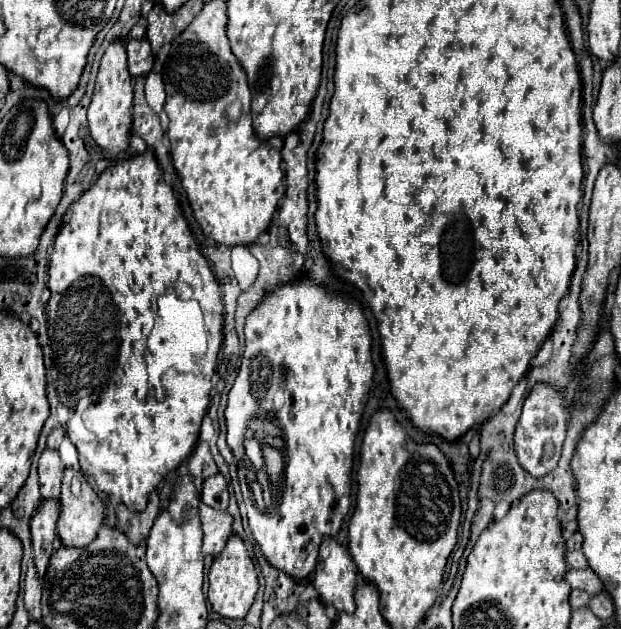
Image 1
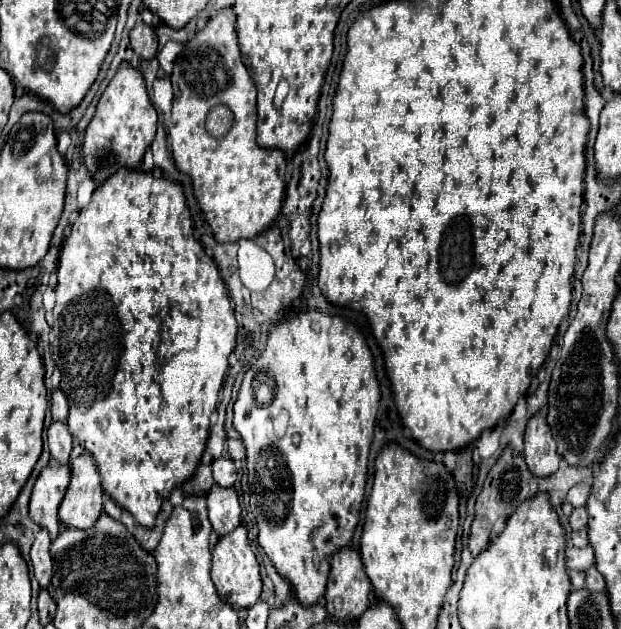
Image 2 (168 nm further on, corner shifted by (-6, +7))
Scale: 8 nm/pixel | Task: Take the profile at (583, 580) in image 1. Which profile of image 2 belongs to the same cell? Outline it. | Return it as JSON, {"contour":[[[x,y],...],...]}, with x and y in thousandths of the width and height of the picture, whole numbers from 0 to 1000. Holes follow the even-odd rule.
{"contour":[[[948,866],[939,873],[913,870],[913,905],[916,908],[945,908],[955,898],[958,898],[958,886]]]}

